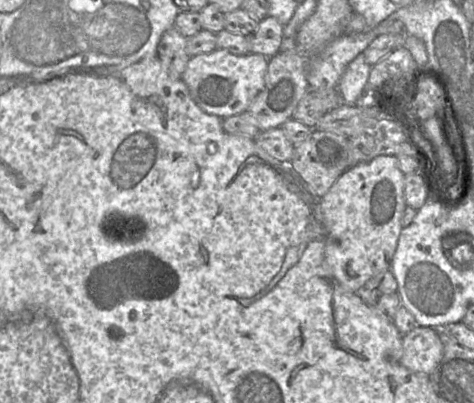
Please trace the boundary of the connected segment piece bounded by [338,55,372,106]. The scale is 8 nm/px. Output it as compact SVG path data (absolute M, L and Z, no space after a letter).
M358 55L347 66L344 74L342 75L339 84L338 92L344 104L349 106L356 106L358 99L362 96L368 83L370 74L370 65L360 67L360 72L356 70L362 64L363 57Z

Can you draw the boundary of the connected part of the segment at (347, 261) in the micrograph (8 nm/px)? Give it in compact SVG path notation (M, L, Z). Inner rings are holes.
M395 155L377 156L348 168L314 205L323 227L327 269L346 290L358 293L373 276L390 270L403 228L404 177Z

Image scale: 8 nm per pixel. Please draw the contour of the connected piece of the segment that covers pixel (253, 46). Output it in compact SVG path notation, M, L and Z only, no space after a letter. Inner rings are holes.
M267 16L259 22L252 34L245 36L249 43L249 53L271 58L280 52L284 26L275 17Z

